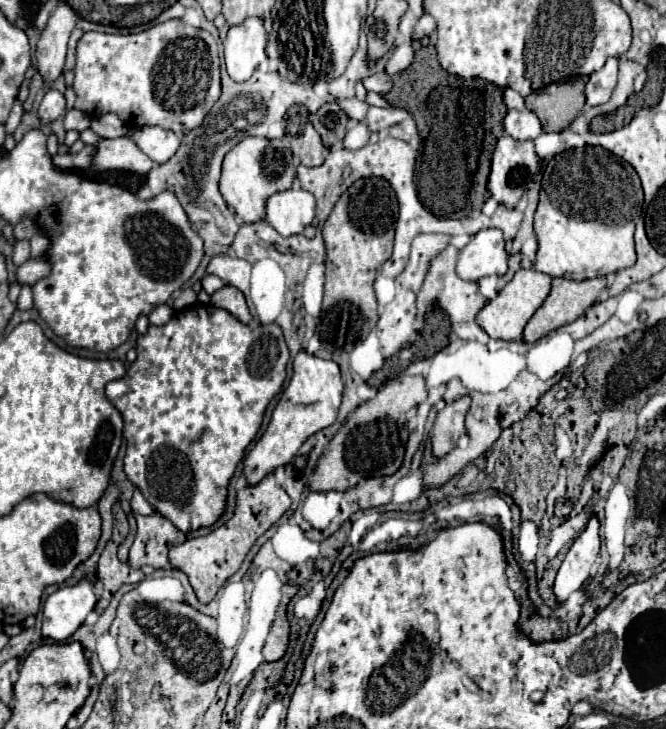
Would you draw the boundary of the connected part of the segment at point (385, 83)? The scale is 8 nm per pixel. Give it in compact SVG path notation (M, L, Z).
M378 72L378 74L372 74L372 76L364 78L364 86L366 86L366 90L384 94L392 88L392 82L390 82L390 76L386 72Z

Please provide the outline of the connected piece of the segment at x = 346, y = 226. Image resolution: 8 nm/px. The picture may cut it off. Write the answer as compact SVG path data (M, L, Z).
M370 176L370 178L362 178L356 180L338 200L338 204L334 206L332 214L328 216L326 224L324 224L324 242L326 242L326 252L328 252L328 260L326 260L326 284L324 284L324 306L322 306L322 316L320 316L320 324L318 324L318 334L322 340L322 346L334 354L338 354L344 348L346 342L346 330L348 330L348 318L356 318L358 322L358 332L360 339L356 344L368 336L370 332L366 332L364 328L376 328L378 322L378 302L376 302L376 294L374 294L374 278L378 276L380 266L392 256L392 242L394 242L394 228L396 228L396 216L398 216L398 200L396 194L392 190L392 186L388 184L388 180L378 178L378 176Z

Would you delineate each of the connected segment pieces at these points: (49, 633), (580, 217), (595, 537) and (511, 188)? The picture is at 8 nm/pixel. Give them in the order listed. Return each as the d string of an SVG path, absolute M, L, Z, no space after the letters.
M82 578L74 586L58 588L44 602L42 636L56 642L68 640L84 624L94 606L96 594L88 578Z
M574 148L554 156L542 178L540 204L534 216L538 272L586 280L630 268L636 262L634 220L644 204L636 170L604 148Z
M596 516L590 518L586 530L574 540L570 552L566 554L556 580L554 580L554 596L556 602L564 602L572 592L580 590L582 584L586 582L586 578L590 578L590 570L592 564L598 556L600 550L600 522Z
M504 134L492 156L492 172L488 178L488 190L494 200L514 208L520 196L526 192L528 168L538 168L538 156L532 140L512 140Z

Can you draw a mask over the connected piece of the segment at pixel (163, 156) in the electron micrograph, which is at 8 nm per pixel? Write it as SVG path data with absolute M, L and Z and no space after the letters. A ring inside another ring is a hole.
M142 126L142 128L136 128L136 130L132 130L130 138L156 164L168 162L176 154L180 144L182 144L182 138L178 134L174 134L172 130L160 128L160 126Z

